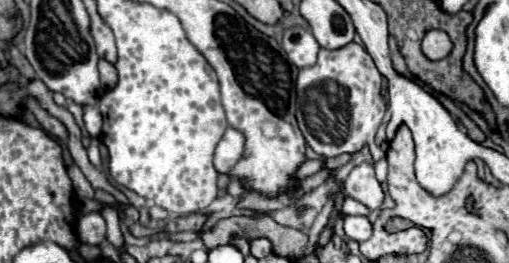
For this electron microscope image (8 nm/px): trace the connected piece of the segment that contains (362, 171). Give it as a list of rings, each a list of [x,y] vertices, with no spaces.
[[[364,162],[360,166],[356,166],[344,184],[344,192],[348,196],[352,196],[354,200],[362,202],[364,206],[368,206],[370,210],[378,210],[382,206],[384,200],[384,192],[380,182],[374,176],[374,166]]]

